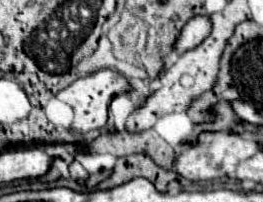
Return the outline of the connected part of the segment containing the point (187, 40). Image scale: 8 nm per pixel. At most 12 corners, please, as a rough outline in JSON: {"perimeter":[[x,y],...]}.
{"perimeter":[[193,17],[173,43],[185,53],[211,31],[209,17]]}

